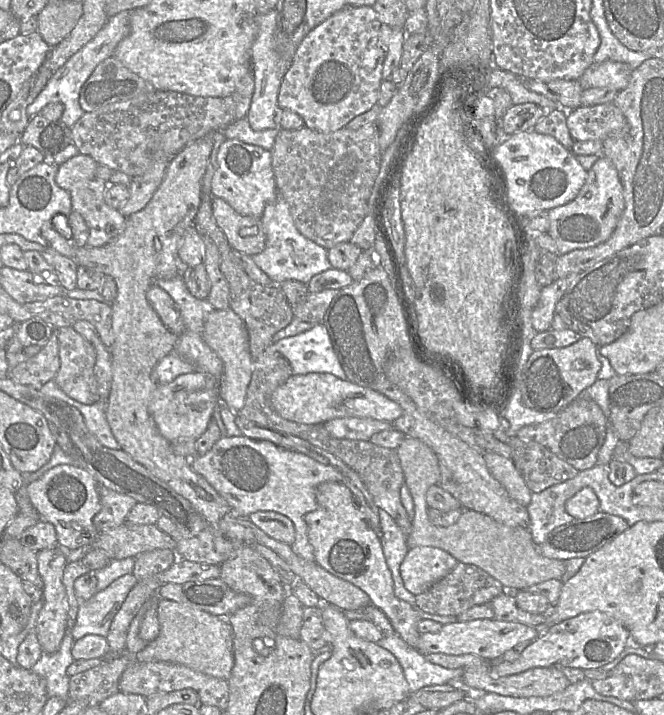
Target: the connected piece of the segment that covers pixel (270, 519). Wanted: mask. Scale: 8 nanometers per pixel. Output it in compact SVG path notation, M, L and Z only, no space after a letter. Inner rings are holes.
M256 511L248 519L273 539L290 546L293 543L295 527L287 516L275 511Z

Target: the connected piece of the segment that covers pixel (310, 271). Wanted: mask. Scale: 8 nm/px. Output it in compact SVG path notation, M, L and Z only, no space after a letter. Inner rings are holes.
M281 196L265 207L261 220L266 234L266 246L261 253L252 255L252 259L272 283L280 285L285 280L297 280L307 284L314 275L332 268L328 250L297 230L289 206Z

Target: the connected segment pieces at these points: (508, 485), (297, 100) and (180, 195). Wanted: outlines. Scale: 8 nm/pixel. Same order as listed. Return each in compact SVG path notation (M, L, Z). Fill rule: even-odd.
M484 452L483 458L492 476L504 486L509 496L527 507L532 492L516 469L513 460L494 452Z
M345 6L306 35L281 82L280 111L297 113L311 130L331 133L377 104L386 57L381 24L372 6Z
M210 133L186 145L170 161L161 185L146 207L126 218L123 232L104 246L90 247L86 245L77 248L74 262L77 266L84 266L112 277L117 285L117 296L111 304L113 343L109 350L112 384L106 406L106 418L112 434L120 448L132 459L166 482L175 492L186 498L211 525L217 527L219 520L231 511L229 504L202 475L192 469L191 458L186 458L173 451L172 443L161 435L148 410L149 402L158 385L154 380L154 368L162 358L174 352L177 336L163 324L146 298L147 290L155 280L172 278L182 272L178 249L185 230L194 223L201 203L202 179L213 149L213 136L214 133Z

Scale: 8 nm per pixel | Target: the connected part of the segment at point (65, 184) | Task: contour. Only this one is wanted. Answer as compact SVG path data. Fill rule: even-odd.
M77 154L58 166L55 182L69 192L76 183L95 178L97 166L90 156Z

